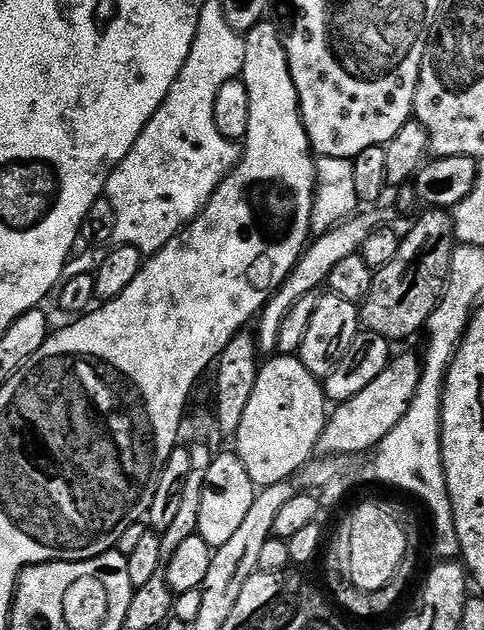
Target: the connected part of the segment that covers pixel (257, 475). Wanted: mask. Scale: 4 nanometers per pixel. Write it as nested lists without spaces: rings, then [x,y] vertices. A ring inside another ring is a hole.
[[[280,354],[271,358],[275,359],[260,366],[257,385],[253,385],[253,397],[249,397],[249,405],[245,405],[245,417],[241,417],[241,425],[233,437],[234,450],[245,465],[245,473],[249,473],[259,489],[291,478],[311,462],[329,414],[329,400],[323,393],[322,382],[313,373],[309,373],[309,369],[305,369],[299,358]]]

